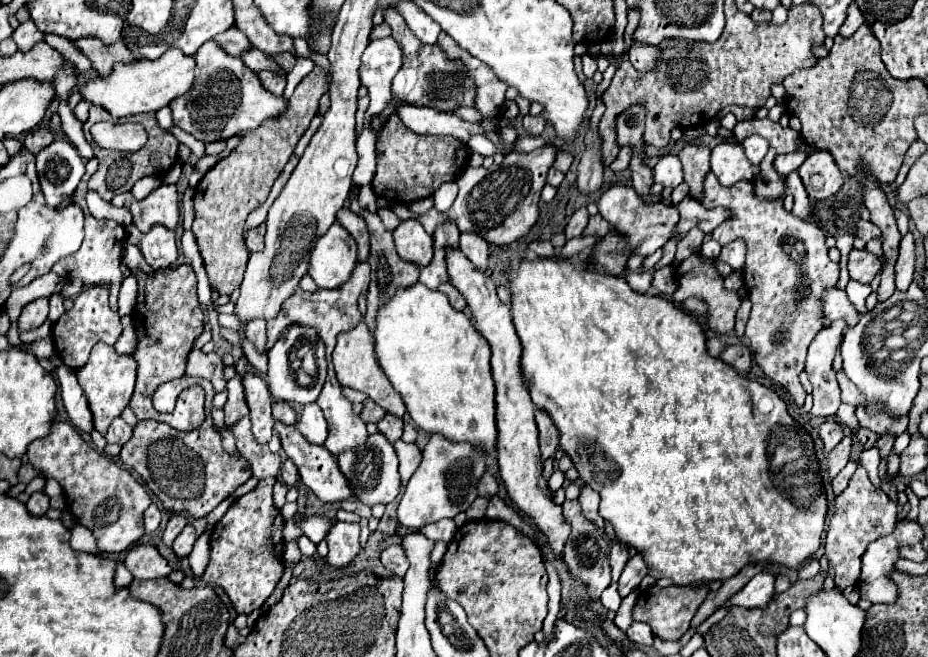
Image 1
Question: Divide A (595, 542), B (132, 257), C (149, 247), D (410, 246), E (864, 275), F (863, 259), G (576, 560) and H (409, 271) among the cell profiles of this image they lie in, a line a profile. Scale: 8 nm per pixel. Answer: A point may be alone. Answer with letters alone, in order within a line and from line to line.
A G
B
C
D
E F
H

